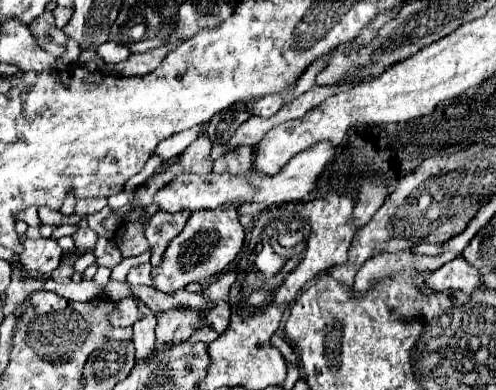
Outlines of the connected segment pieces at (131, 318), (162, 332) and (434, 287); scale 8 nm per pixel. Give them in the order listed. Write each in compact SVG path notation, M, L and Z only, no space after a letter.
M126 296L120 300L114 300L112 304L116 304L116 310L110 314L110 324L112 326L134 326L136 320L142 318L142 312L138 308L140 300L136 296Z
M168 310L158 314L158 326L156 326L156 352L164 350L164 346L176 346L186 342L198 324L204 324L200 320L200 310Z
M458 256L452 262L438 268L436 272L428 274L422 288L430 292L462 290L466 294L472 294L472 290L480 288L480 272L476 272L472 266L468 266L466 260L460 260Z

